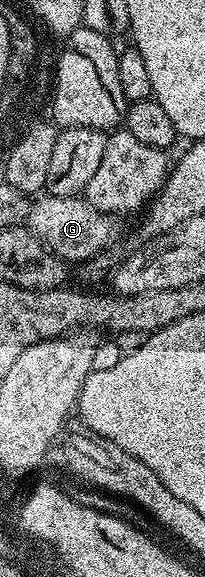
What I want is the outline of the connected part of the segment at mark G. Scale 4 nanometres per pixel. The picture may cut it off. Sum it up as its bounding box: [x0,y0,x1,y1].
[25,193,116,264]

